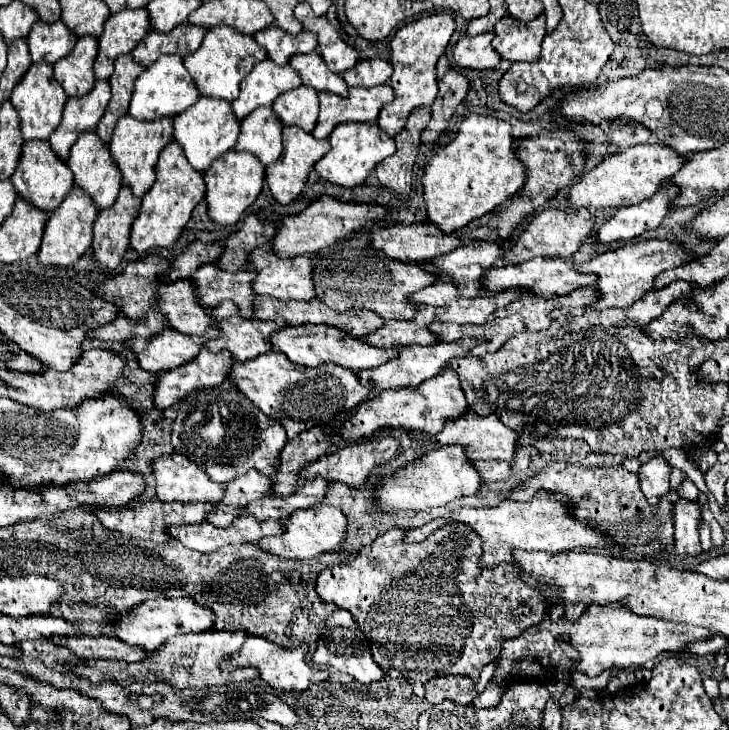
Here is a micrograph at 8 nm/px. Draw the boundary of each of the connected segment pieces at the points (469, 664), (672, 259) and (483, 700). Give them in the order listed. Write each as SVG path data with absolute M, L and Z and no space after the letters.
M388 530L370 546L364 546L354 560L324 568L316 580L316 594L324 602L332 602L336 608L352 612L358 628L372 646L374 662L384 668L386 676L394 676L396 672L398 676L414 676L414 662L424 658L434 662L436 674L468 676L476 682L482 668L498 658L504 640L520 636L522 630L538 624L544 618L548 608L546 596L550 596L550 590L528 586L522 578L522 572L510 564L480 568L478 560L482 556L482 544L460 544L460 550L430 556L422 576L422 564L392 564L406 558L400 556L400 542L404 542L404 534L406 530Z
M640 240L640 242L628 242L618 248L612 248L600 256L594 256L592 260L576 266L582 274L596 274L596 290L598 290L598 302L594 302L592 310L606 310L606 308L626 308L640 300L654 284L654 278L668 270L676 268L680 264L686 264L694 260L680 244L666 242L666 240Z
M488 682L486 690L476 698L474 706L476 706L476 708L490 708L490 706L496 706L496 704L500 702L500 696L504 694L504 690L506 690L506 688L500 688L500 686L496 686L494 682Z

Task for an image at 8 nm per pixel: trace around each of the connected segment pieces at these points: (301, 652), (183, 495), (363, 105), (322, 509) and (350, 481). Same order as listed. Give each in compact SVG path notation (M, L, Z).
M248 636L244 646L230 656L230 664L234 668L240 668L240 666L252 666L258 670L260 678L270 684L272 688L276 690L306 690L312 686L312 676L316 668L310 668L308 662L306 662L306 654L308 654L308 644L302 644L302 646L296 646L292 650L282 650L278 646L274 646L270 640L264 640L264 638L258 638L258 636Z
M176 452L154 460L152 474L160 502L218 502L224 494L222 484L212 482L194 462Z
M388 84L374 88L350 88L348 98L330 92L318 92L320 116L312 132L314 138L328 138L340 122L368 122L376 120L384 104L394 100L394 90Z
M316 504L314 508L298 510L294 512L294 516L288 516L288 520L284 520L282 524L284 524L284 532L280 536L262 538L258 540L258 546L262 546L270 554L290 560L308 560L324 552L332 552L344 542L344 534L346 534L346 516L342 514L340 508L328 504Z
M382 438L380 442L378 440L372 440L372 442L360 442L360 444L346 444L340 450L330 452L326 456L318 458L314 464L308 464L298 474L302 478L316 478L316 476L320 476L320 478L324 478L328 482L344 482L348 486L360 488L362 484L366 484L366 478L368 478L368 474L372 472L374 466L386 464L398 452L400 452L400 444L394 438Z

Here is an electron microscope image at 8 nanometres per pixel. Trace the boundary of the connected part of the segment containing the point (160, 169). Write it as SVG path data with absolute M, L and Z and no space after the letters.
M170 142L160 152L160 160L156 166L156 182L142 198L140 214L132 224L132 234L130 234L132 248L140 254L144 254L150 248L170 248L182 234L196 204L202 202L204 192L206 192L206 184L204 184L202 172L194 172L186 156L182 156L182 148Z

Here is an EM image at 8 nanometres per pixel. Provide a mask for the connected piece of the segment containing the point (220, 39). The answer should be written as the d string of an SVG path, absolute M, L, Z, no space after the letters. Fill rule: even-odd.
M220 24L220 26L208 28L200 48L184 58L184 66L194 76L194 82L202 96L214 96L214 98L222 98L226 102L234 102L238 98L238 92L240 92L238 86L240 86L242 78L254 68L256 62L262 62L264 58L268 58L266 48L256 44L256 40L252 36L234 32L234 28Z

